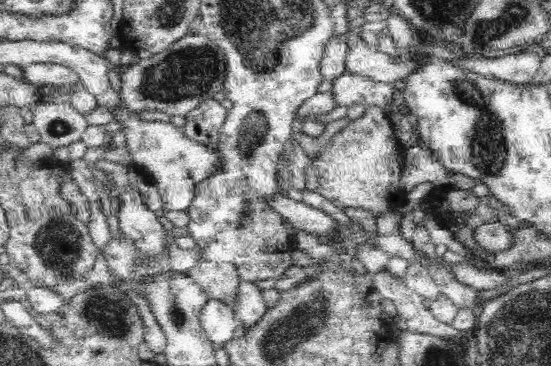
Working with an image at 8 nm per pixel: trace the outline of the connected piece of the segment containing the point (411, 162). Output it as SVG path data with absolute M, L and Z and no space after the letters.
M416 144L403 150L403 168L400 185L403 193L412 192L420 183L432 183L434 189L471 190L476 179L456 172L448 173L428 147Z

